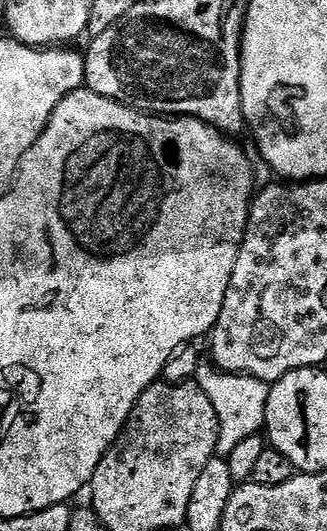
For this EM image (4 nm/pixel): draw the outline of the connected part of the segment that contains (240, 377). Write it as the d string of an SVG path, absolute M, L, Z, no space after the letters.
M211 363L201 364L197 368L194 381L202 391L206 391L210 403L214 403L220 428L218 449L221 454L232 453L238 443L257 436L264 429L269 382L250 377L247 373L225 373L223 369L218 369Z

